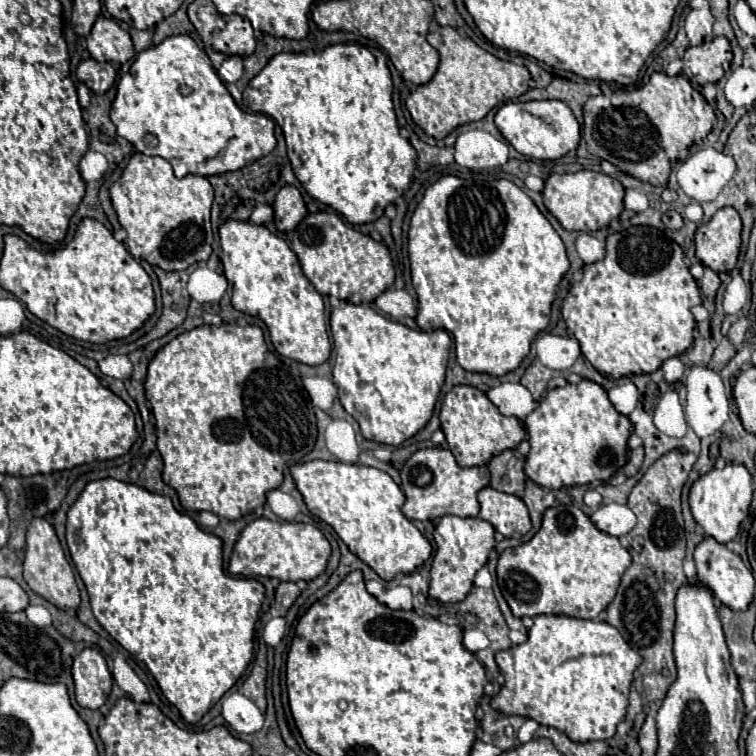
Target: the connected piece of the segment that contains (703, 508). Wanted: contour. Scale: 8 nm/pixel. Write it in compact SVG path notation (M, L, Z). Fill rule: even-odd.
M728 464L724 470L710 470L706 476L698 478L690 490L690 508L694 520L720 544L728 544L736 538L740 522L748 516L752 500L752 478L748 470L740 464Z

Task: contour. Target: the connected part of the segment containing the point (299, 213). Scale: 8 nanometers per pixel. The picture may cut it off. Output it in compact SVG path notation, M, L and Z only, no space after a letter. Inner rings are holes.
M284 186L274 200L274 224L280 232L296 228L296 224L308 214L304 198L296 186Z

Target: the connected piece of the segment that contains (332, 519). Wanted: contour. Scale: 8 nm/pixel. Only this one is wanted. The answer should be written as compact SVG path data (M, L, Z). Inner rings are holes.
M312 460L304 464L296 464L290 468L292 478L298 490L304 496L308 510L320 520L328 522L342 542L354 552L362 562L366 562L382 580L392 580L396 574L410 574L418 566L422 566L432 556L432 546L424 538L424 534L402 514L402 504L406 502L400 486L382 470L360 464L344 464L344 462L326 462Z

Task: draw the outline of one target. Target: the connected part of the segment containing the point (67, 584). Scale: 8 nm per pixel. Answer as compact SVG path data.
M34 518L28 526L28 534L26 534L26 560L24 560L24 580L28 582L28 586L40 594L42 598L46 598L48 602L56 604L58 608L78 608L80 604L80 592L76 586L76 578L72 572L72 566L68 564L64 550L60 546L60 540L54 532L54 526L48 518Z

